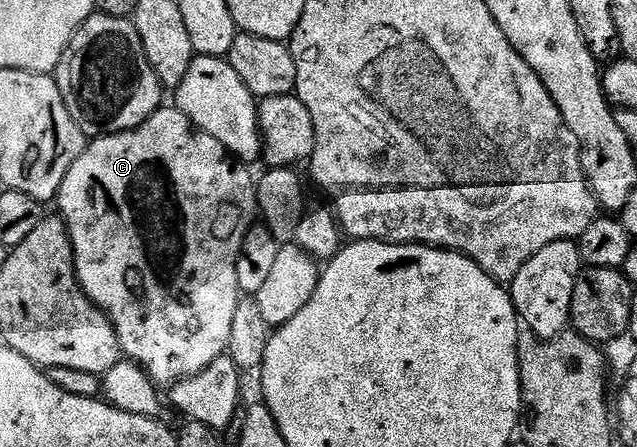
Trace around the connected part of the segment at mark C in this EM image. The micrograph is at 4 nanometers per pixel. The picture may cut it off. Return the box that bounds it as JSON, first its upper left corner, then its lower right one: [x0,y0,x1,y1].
[58,105,258,388]

